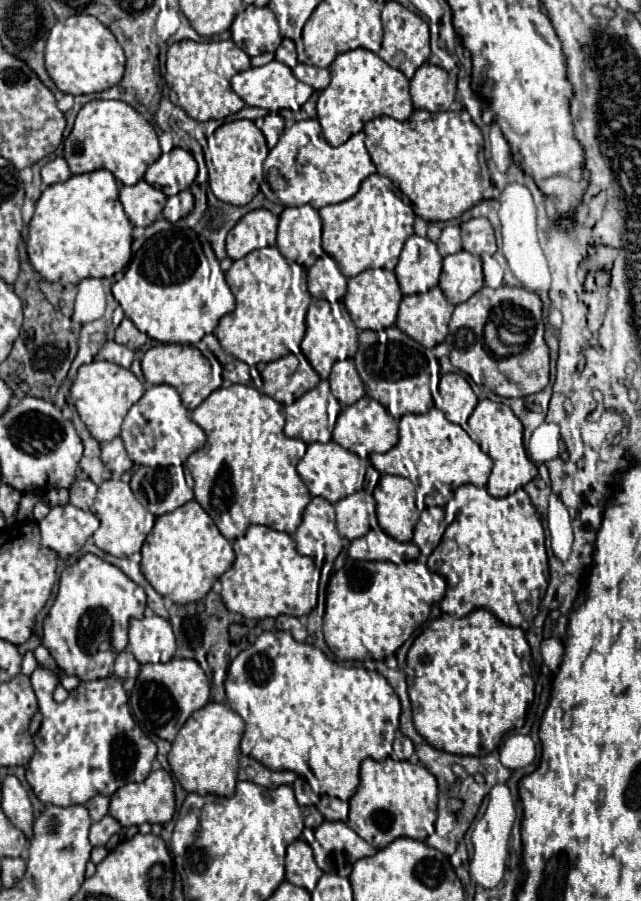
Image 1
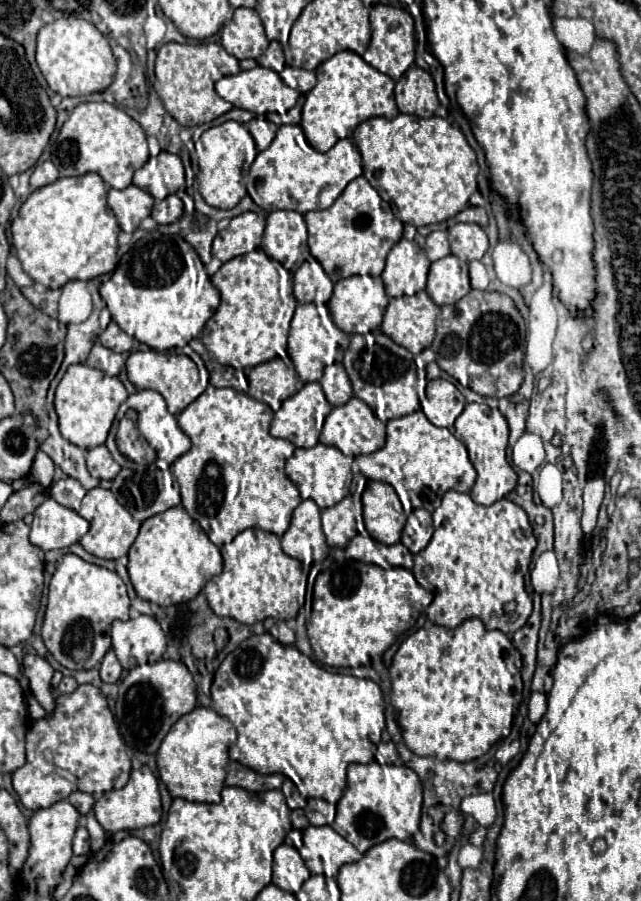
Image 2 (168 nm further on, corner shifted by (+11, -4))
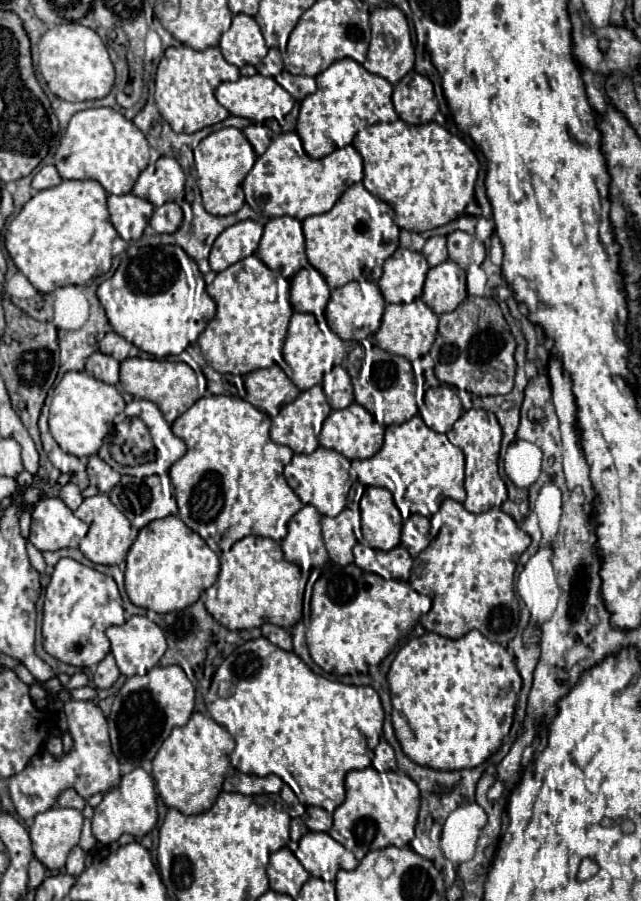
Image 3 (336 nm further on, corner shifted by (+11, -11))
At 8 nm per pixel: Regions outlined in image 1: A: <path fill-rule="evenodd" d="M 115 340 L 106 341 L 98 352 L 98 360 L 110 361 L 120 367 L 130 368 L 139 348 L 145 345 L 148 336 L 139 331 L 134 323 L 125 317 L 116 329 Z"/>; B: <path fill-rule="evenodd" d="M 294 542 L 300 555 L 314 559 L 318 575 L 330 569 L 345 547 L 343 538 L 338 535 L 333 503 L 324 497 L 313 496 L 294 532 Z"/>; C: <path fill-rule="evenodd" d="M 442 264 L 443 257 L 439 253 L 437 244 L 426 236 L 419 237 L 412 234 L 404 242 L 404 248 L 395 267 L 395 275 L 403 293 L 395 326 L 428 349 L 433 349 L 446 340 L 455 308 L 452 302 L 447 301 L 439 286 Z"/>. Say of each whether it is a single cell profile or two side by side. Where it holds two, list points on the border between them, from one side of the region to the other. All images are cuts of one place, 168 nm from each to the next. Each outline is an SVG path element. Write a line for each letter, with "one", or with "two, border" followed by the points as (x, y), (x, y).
A: two, border (115, 339), (117, 342), (125, 344), (136, 351)
B: one
C: two, border (438, 286), (433, 286), (424, 292), (403, 295)

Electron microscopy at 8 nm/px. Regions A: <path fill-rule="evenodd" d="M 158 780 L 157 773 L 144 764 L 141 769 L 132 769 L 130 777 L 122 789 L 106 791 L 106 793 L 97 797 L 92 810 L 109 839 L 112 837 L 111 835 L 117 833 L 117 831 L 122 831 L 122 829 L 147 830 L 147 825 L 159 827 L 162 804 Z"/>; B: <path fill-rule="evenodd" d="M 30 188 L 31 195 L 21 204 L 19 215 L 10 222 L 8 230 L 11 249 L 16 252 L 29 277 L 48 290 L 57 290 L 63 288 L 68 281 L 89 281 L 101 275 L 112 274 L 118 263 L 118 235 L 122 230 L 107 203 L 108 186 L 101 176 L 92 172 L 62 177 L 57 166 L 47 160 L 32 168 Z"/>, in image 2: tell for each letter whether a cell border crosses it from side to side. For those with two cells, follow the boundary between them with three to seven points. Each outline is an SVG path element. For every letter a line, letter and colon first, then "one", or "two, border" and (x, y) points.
A: one
B: two, border (59, 175), (54, 181), (32, 190)

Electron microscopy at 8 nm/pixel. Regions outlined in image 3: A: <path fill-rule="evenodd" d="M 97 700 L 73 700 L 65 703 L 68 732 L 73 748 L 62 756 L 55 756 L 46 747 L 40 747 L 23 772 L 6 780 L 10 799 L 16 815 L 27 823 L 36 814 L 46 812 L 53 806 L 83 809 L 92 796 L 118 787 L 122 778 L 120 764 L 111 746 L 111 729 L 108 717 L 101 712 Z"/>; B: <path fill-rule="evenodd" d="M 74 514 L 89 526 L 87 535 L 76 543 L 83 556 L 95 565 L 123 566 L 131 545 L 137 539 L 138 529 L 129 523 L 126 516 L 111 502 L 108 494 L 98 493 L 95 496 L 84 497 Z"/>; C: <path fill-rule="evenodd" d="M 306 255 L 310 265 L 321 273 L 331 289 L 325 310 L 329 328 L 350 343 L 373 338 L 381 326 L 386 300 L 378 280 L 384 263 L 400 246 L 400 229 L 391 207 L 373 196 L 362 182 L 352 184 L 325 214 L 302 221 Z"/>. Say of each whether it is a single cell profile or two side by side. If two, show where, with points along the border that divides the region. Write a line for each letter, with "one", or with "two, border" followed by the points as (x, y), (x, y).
A: two, border (86, 801), (73, 788), (68, 788), (57, 798), (56, 805)
B: one
C: two, border (377, 283), (367, 279), (352, 280), (331, 290)

